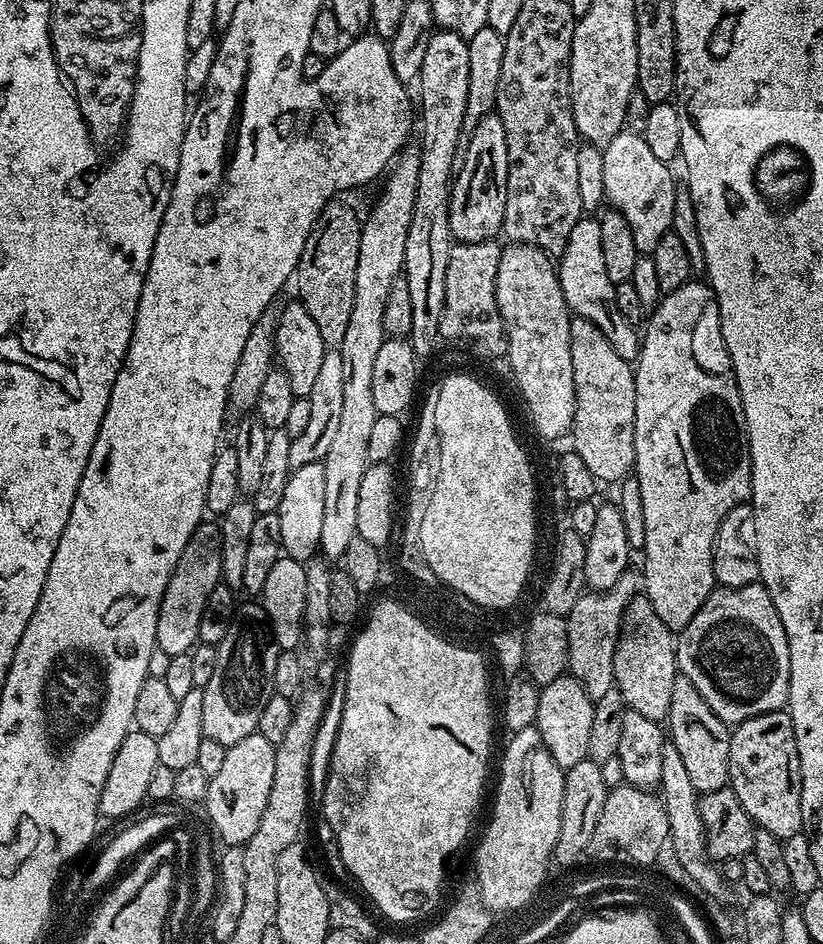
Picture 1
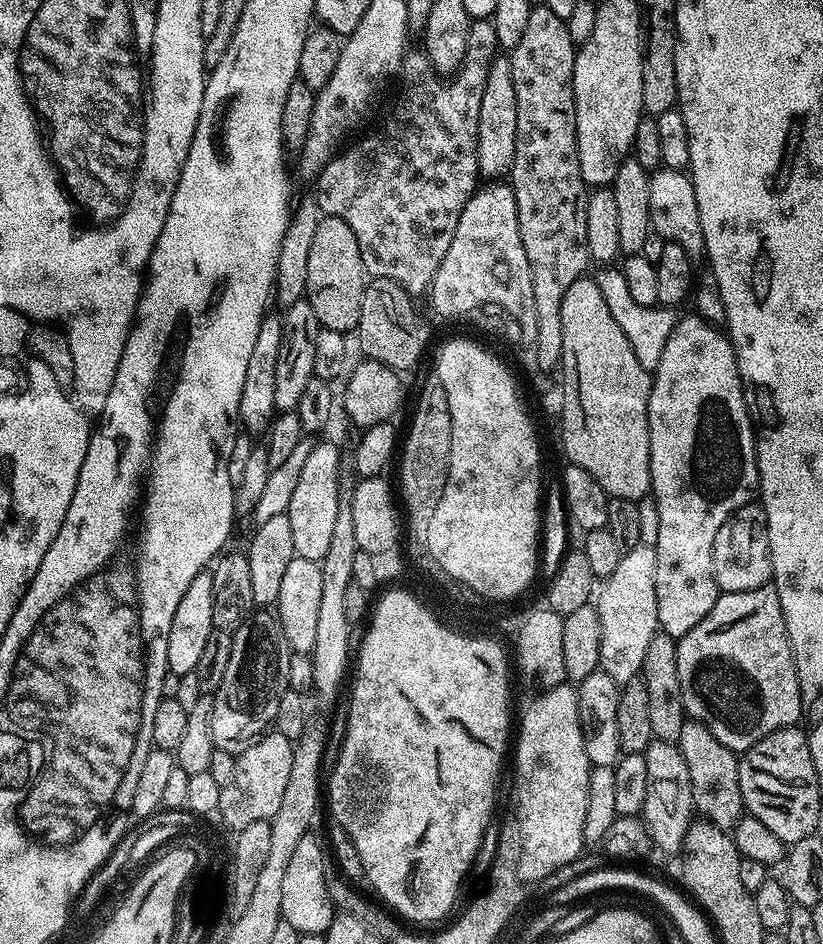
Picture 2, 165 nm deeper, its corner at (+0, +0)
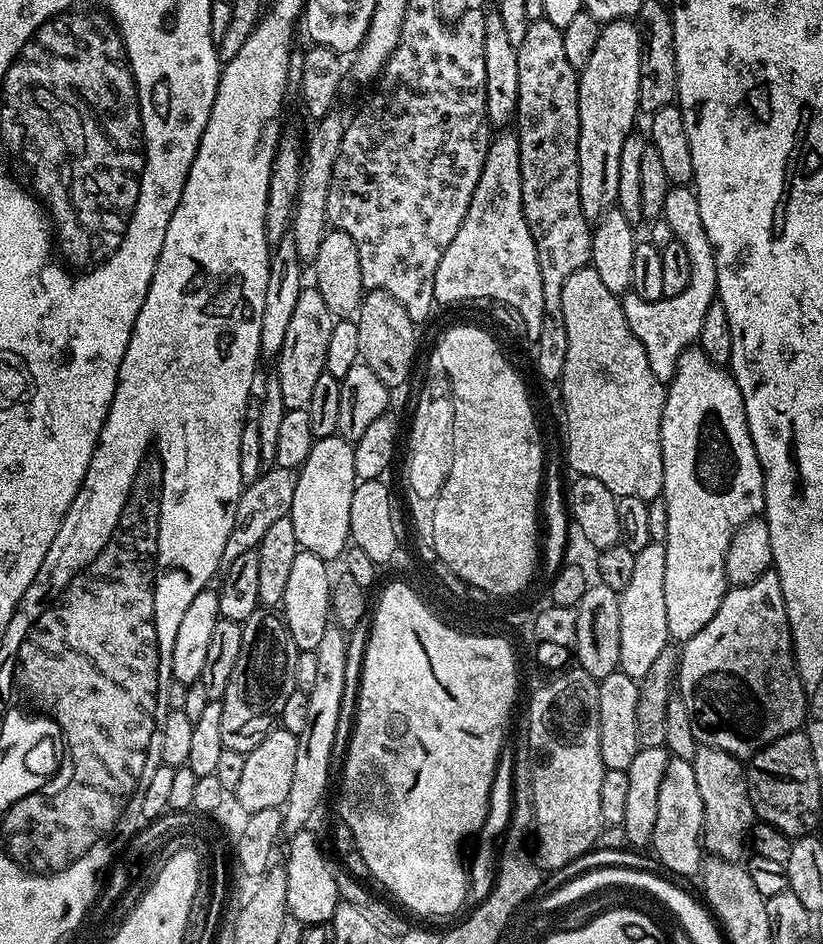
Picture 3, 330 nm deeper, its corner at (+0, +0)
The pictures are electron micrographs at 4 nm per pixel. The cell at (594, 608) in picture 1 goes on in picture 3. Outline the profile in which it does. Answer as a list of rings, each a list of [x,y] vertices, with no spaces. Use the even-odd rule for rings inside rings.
[[[649,542],[636,553],[634,570],[630,573],[630,582],[620,591],[618,605],[618,642],[616,653],[620,659],[619,671],[630,674],[637,682],[644,679],[646,670],[654,666],[654,658],[669,647],[670,637],[666,626],[666,594],[664,593],[664,575],[666,574],[666,550],[663,543]]]

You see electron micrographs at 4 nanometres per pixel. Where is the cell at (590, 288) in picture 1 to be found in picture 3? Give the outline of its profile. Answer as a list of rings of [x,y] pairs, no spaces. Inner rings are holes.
[[[669,202],[664,205],[662,219],[670,226],[675,240],[686,246],[686,254],[692,256],[690,286],[686,286],[682,294],[666,296],[654,302],[646,302],[635,294],[628,294],[623,297],[622,303],[626,322],[630,322],[630,330],[634,330],[634,338],[642,342],[646,358],[650,358],[650,370],[654,370],[654,378],[667,386],[676,373],[678,358],[699,341],[702,322],[706,322],[706,310],[710,310],[713,300],[717,299],[716,255],[710,246],[710,238],[706,238],[702,214],[698,214],[696,207],[679,208],[675,202]]]

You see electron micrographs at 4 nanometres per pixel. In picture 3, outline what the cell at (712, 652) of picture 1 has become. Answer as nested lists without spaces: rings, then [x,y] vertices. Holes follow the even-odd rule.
[[[767,570],[749,584],[732,586],[725,591],[724,597],[722,597],[718,606],[718,614],[714,614],[714,618],[710,618],[710,622],[706,622],[706,626],[702,626],[702,630],[698,630],[698,634],[694,634],[694,638],[683,641],[680,648],[678,688],[679,684],[678,699],[686,706],[686,714],[690,714],[690,722],[692,723],[697,745],[705,748],[717,748],[723,752],[729,752],[731,756],[737,758],[751,757],[759,752],[761,748],[765,748],[770,742],[777,740],[779,736],[797,731],[805,723],[806,697],[804,695],[804,683],[800,680],[800,673],[796,670],[796,656],[792,653],[792,631],[786,618],[782,586],[775,570]]]

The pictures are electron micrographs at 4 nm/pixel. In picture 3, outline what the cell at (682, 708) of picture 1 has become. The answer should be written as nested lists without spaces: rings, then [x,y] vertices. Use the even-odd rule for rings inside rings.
[[[697,747],[694,758],[694,779],[698,782],[698,795],[702,797],[704,834],[702,844],[713,857],[739,861],[752,835],[752,825],[757,819],[748,791],[746,768],[737,757],[717,748]]]

